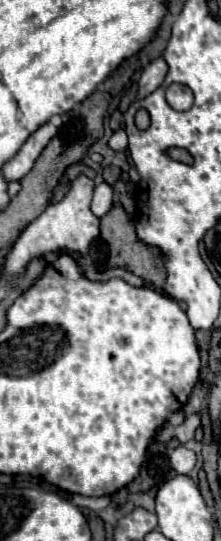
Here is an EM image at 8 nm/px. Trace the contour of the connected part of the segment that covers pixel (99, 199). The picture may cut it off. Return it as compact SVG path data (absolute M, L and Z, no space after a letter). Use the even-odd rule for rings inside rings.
M100 183L94 189L94 199L92 199L92 213L96 217L102 217L104 213L108 213L114 205L114 191L108 183Z

